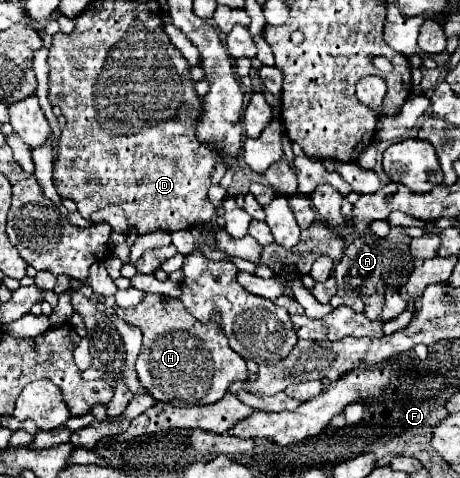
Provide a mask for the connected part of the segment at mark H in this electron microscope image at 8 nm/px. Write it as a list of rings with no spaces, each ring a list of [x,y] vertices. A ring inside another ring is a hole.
[[[147,294],[141,304],[119,308],[117,316],[143,332],[143,348],[135,368],[141,384],[159,402],[181,406],[213,404],[225,396],[231,382],[247,380],[249,376],[245,360],[229,348],[219,320],[201,324],[185,310],[179,298]]]

